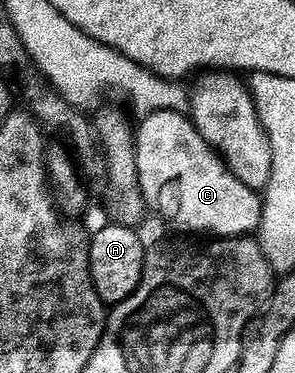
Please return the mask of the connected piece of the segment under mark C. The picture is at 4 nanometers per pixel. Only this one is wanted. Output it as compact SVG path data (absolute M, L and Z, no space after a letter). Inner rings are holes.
M157 110L151 114L145 115L141 119L142 123L137 123L134 131L134 151L136 152L136 172L138 173L138 186L142 189L142 199L146 201L147 207L151 211L158 210L158 214L171 226L174 230L187 230L187 235L198 236L194 234L206 233L206 236L213 236L214 238L240 238L243 236L250 236L257 231L262 216L262 200L263 195L257 190L248 187L247 184L242 183L237 179L236 175L229 169L225 162L222 161L218 151L213 150L204 140L204 136L200 136L200 132L190 121L189 117L180 110Z

